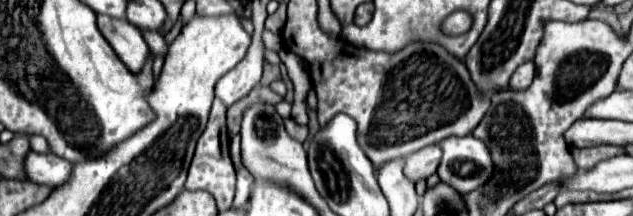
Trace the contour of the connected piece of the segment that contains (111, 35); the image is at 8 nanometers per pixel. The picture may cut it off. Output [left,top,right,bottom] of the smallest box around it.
[96,16,150,72]

